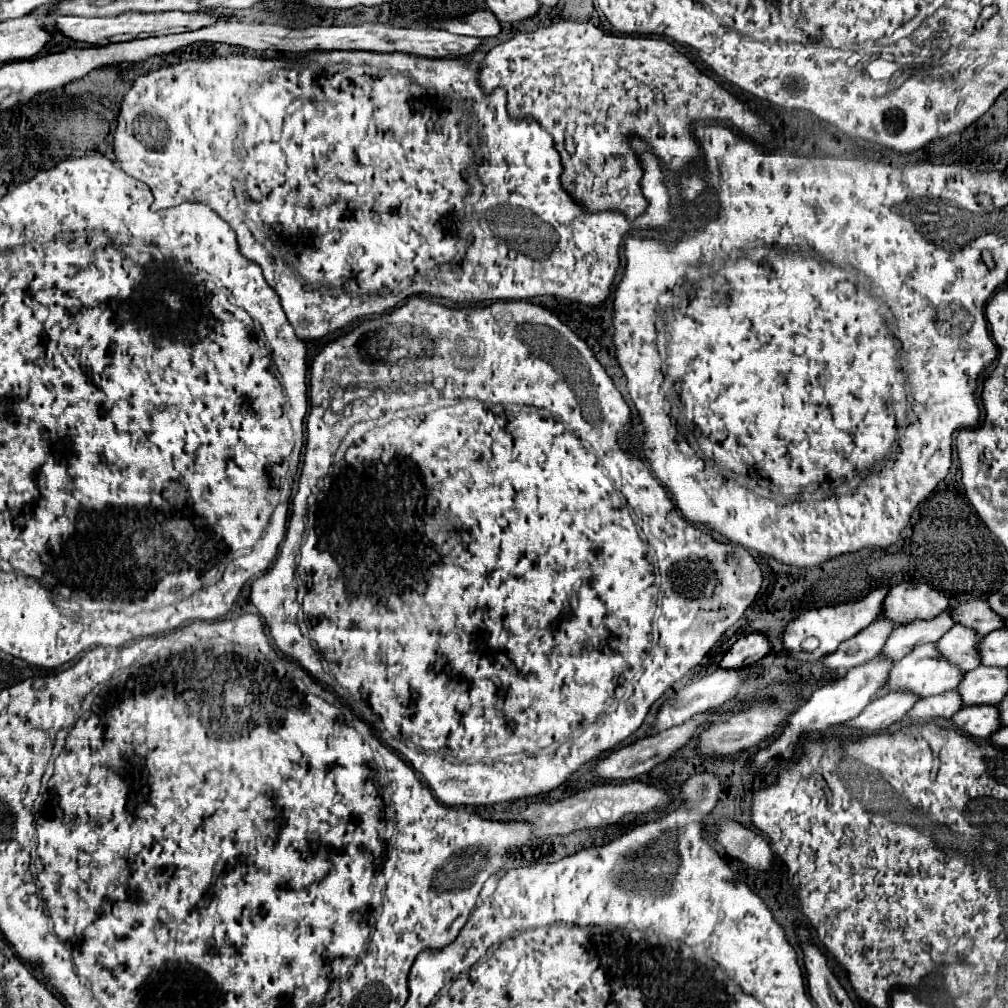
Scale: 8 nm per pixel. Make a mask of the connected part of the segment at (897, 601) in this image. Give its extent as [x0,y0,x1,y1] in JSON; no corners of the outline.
[880,582,948,626]

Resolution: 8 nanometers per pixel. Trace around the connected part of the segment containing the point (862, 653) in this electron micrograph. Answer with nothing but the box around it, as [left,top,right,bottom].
[822,620,890,670]

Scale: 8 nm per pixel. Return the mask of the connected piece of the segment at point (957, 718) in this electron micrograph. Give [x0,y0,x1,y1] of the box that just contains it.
[952,706,998,738]

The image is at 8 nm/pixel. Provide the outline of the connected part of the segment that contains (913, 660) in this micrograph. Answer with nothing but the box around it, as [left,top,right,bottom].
[886,644,962,698]

